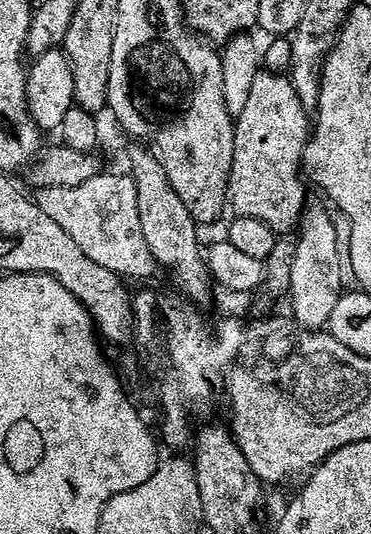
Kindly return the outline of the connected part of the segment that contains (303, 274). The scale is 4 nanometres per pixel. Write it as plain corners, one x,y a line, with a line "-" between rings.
309,204
305,208
304,216
298,226
298,234
295,238
297,251
295,252
294,264
290,266
290,283
287,289
287,296
292,296
291,316
302,327
323,330
330,319
330,311
334,311
334,303
338,303
342,290
345,288
344,277
340,274
342,269
342,245
336,242
336,225
332,217
320,205

